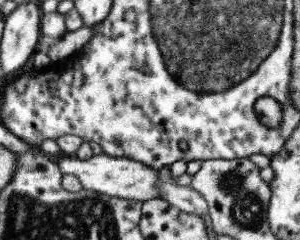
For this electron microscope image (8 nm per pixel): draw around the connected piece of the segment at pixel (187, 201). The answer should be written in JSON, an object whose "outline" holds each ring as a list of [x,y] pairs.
{"outline":[[[167,164],[159,170],[159,197],[184,212],[200,217],[209,214],[209,206],[203,196],[191,186],[178,186],[172,179],[170,168],[171,165]]]}

